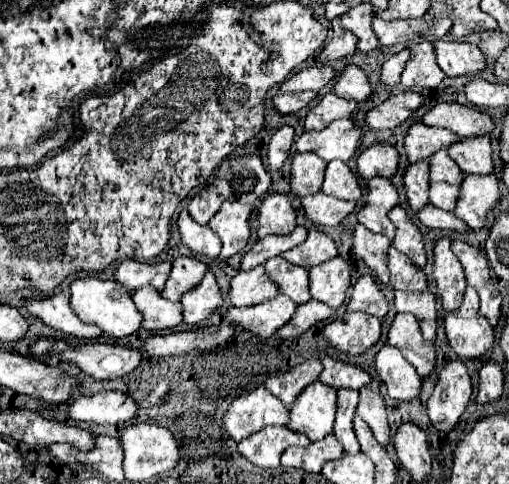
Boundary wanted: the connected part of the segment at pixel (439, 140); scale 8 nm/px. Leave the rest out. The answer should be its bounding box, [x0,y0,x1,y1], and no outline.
[403,122,459,162]

